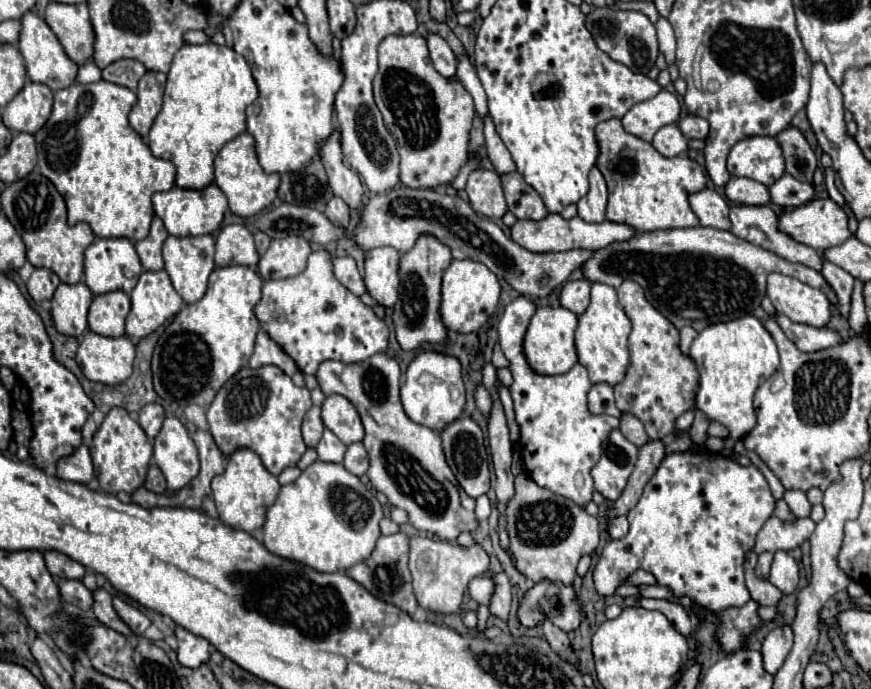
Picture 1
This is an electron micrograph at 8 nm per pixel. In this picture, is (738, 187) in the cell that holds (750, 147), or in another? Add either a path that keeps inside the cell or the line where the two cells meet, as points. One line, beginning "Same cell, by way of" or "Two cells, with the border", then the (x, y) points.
Two cells, with the border (732, 177), (750, 178), (751, 180), (757, 180), (757, 182), (761, 182), (761, 184), (765, 184), (765, 186), (769, 187)

